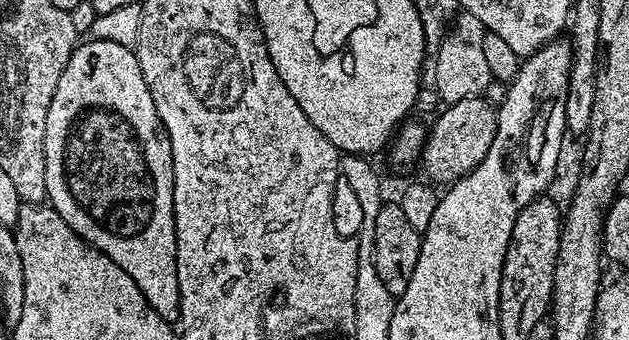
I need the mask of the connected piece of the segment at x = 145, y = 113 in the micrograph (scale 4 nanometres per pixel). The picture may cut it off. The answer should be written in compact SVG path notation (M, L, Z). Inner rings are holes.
M86 40L75 45L70 54L68 64L60 76L60 84L56 84L56 92L52 96L52 104L48 108L48 120L44 128L44 164L46 165L46 197L49 205L59 216L73 228L85 242L93 246L94 249L108 256L140 288L144 300L161 316L165 322L174 324L180 319L180 284L176 276L177 258L177 232L174 227L174 165L172 164L172 152L170 151L170 141L162 129L162 121L156 112L156 104L150 99L148 84L142 75L142 69L138 63L137 53L127 46L112 44L108 40Z

